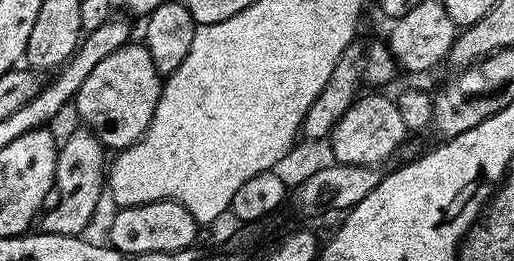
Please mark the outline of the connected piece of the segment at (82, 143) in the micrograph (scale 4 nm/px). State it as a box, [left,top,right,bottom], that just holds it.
[40,126,107,236]

